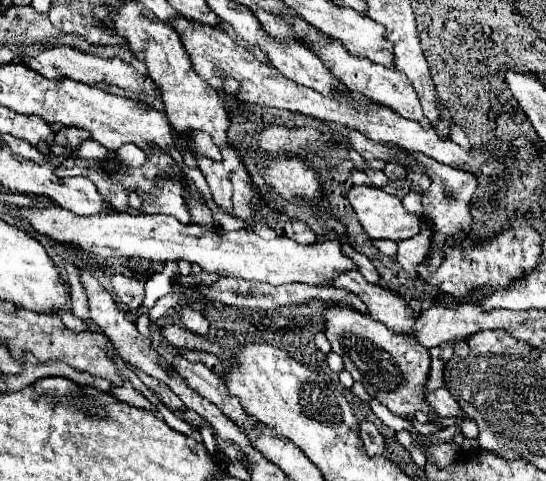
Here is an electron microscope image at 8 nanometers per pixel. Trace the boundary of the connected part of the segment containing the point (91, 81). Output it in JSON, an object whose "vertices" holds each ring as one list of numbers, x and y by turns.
{"vertices":[[34,47,34,51,18,51,24,59,24,63,42,73,44,77,52,79,52,81,62,81,62,79,74,79,92,87,98,87,102,83,114,85,122,91,126,91,134,101,138,101,138,97,160,97,160,89,158,85,150,79,140,75,130,63,124,63,122,59,98,59,92,55,80,55,80,51,72,51,72,47,54,47,50,51,44,51,42,47]]}

